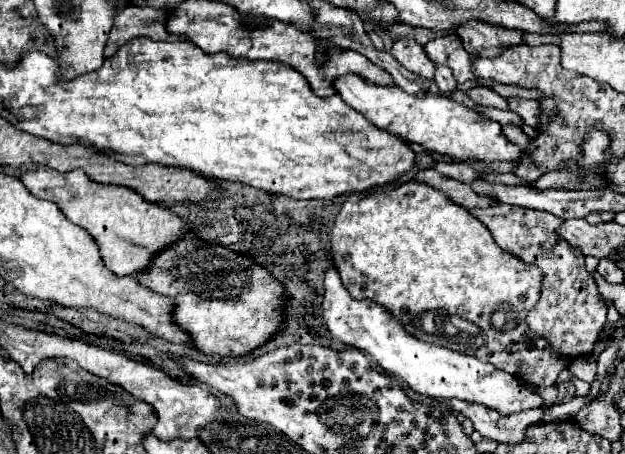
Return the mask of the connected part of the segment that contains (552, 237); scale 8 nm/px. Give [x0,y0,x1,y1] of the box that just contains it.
[471,204,607,360]

